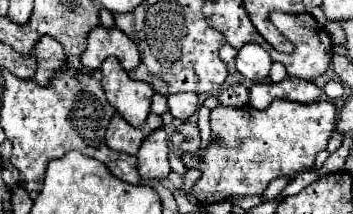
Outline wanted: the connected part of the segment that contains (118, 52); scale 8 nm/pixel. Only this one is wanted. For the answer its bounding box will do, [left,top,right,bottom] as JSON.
[82,25,140,71]

